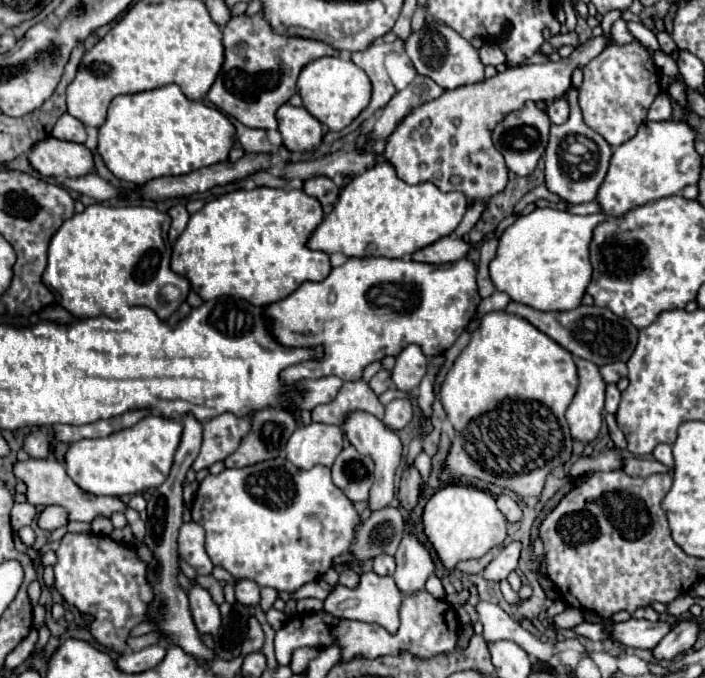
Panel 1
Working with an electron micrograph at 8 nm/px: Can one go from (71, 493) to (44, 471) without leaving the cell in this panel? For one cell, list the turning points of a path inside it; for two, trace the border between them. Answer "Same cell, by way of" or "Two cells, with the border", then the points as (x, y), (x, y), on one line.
Same cell, by way of (55, 480)

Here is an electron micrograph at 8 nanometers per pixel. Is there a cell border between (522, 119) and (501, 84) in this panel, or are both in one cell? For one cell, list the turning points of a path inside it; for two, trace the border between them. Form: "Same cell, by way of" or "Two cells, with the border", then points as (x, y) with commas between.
Two cells, with the border (499, 151), (494, 147), (491, 138), (496, 123), (500, 122), (501, 118), (504, 118), (508, 113), (522, 109), (528, 101), (535, 102)

